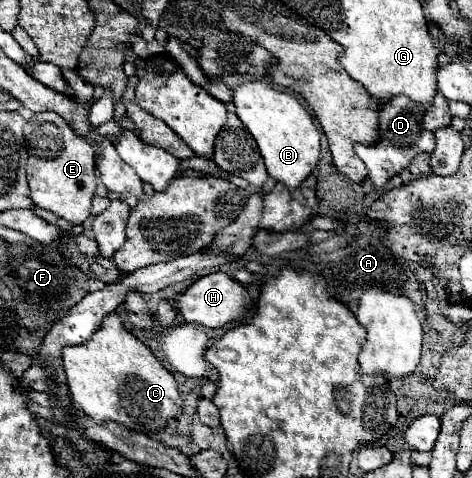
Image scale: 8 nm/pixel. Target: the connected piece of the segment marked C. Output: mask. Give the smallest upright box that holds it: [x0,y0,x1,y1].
[62,311,182,433]

